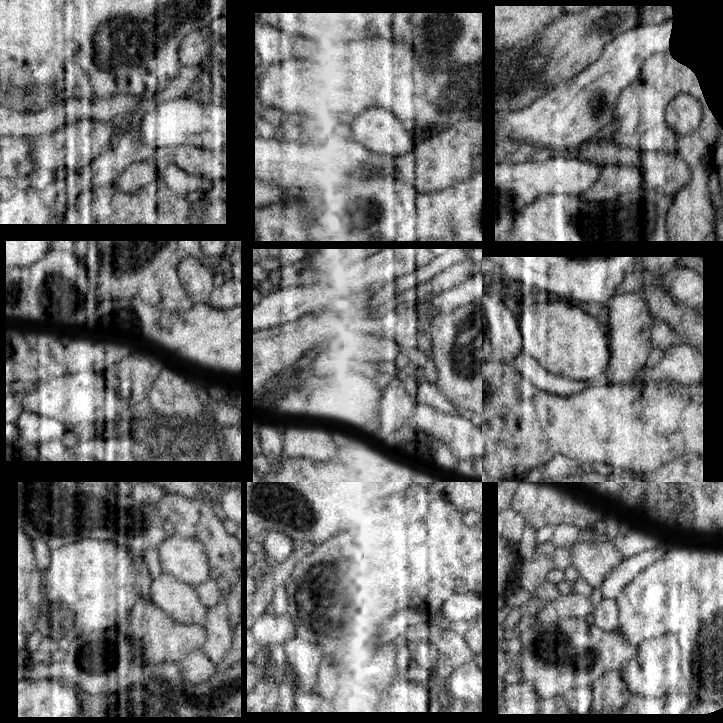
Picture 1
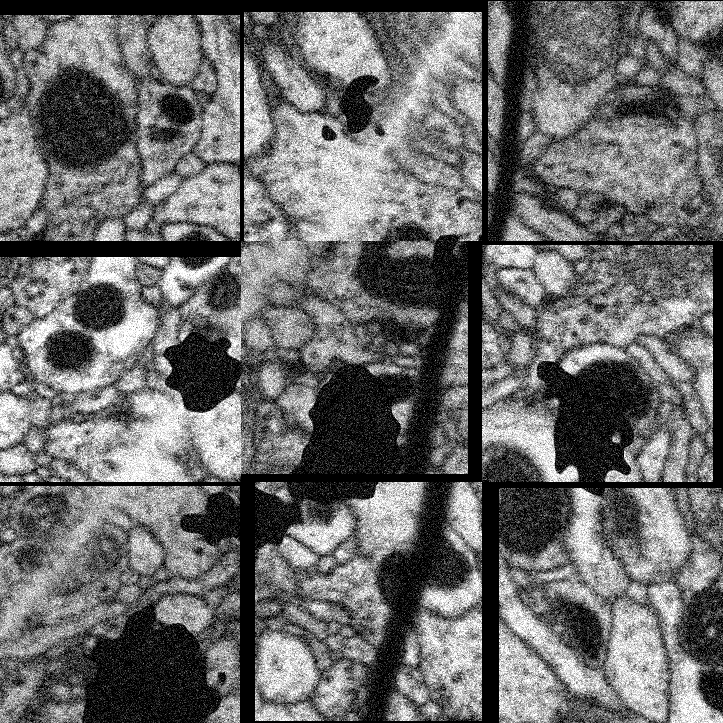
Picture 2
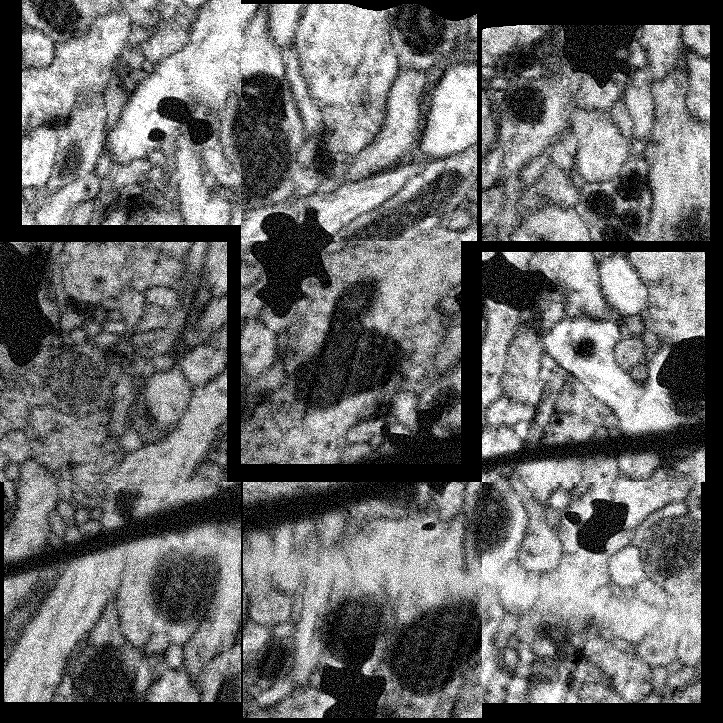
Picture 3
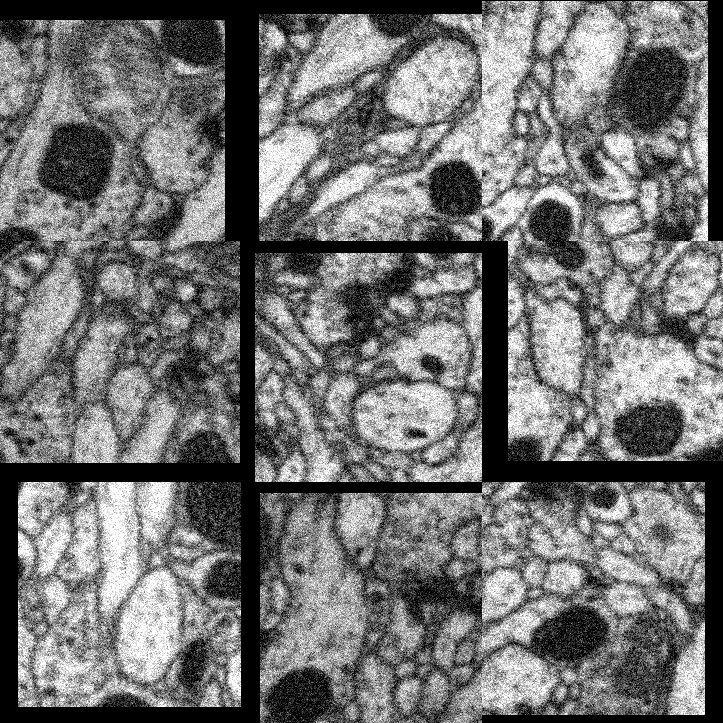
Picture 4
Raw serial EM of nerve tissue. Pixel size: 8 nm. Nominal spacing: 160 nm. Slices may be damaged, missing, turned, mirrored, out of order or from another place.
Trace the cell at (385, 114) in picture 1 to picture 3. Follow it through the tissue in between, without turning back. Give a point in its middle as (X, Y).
(168, 395)

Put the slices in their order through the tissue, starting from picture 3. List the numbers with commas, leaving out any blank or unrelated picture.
3, 2, 4, 1

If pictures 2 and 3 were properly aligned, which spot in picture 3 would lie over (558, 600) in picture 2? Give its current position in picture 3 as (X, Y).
(251, 658)

